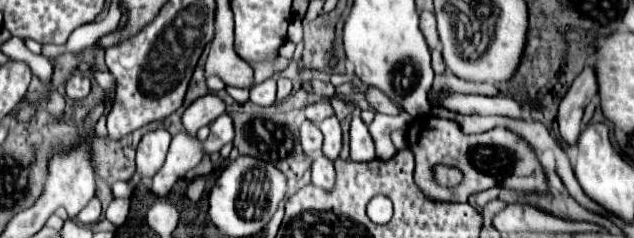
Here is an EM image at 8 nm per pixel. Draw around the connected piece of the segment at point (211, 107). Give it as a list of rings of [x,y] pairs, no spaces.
[[[215,94],[201,96],[183,112],[183,128],[191,138],[197,138],[197,130],[211,124],[223,112],[225,104],[219,96]]]

